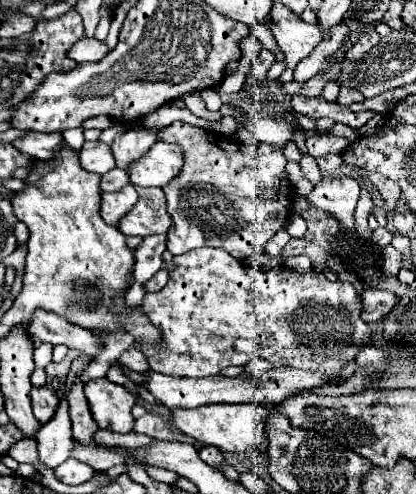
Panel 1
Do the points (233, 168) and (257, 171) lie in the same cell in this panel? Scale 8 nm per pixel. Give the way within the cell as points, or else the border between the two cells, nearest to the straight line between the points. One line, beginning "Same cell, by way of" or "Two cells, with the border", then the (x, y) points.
Same cell, by way of (230, 170), (233, 179)

